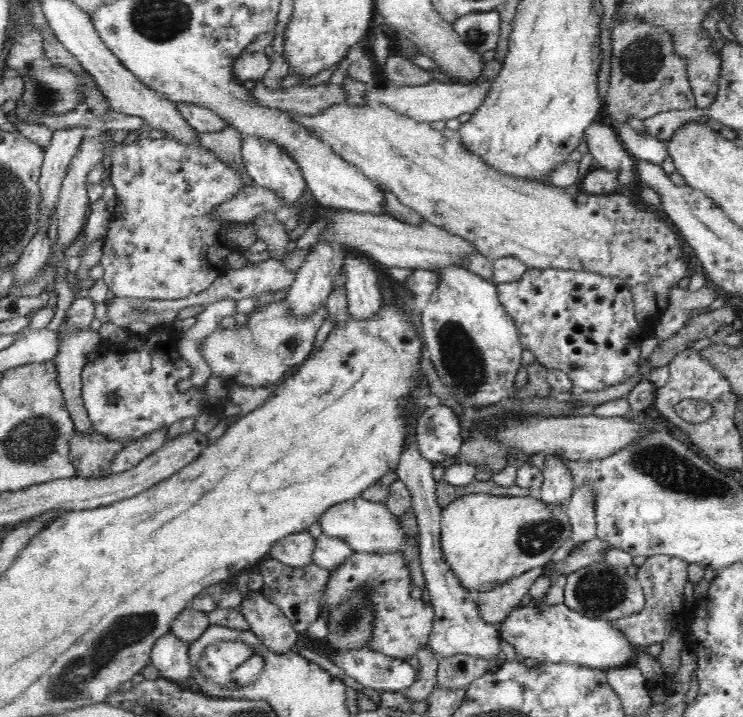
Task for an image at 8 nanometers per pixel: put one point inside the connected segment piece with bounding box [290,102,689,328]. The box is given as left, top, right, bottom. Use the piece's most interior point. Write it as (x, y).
(608, 234)

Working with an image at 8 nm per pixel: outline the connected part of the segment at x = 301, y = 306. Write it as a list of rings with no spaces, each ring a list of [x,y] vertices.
[[[318,240],[310,248],[302,267],[295,273],[294,283],[288,288],[291,312],[312,312],[327,300],[342,272],[343,253],[339,245],[324,240]]]

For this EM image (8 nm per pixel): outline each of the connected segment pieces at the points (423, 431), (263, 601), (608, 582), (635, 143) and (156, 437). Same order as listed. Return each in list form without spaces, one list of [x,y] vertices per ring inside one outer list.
[[[443,404],[422,412],[416,420],[414,436],[421,455],[433,463],[456,456],[464,444],[462,420]]]
[[[251,590],[248,597],[243,598],[240,611],[250,623],[251,631],[261,640],[262,647],[276,655],[291,654],[302,638],[282,609],[270,603],[260,590]]]
[[[605,560],[572,573],[565,580],[564,603],[584,616],[615,621],[638,614],[645,606],[644,591],[637,577],[630,576],[625,568],[612,566]]]
[[[629,123],[612,124],[617,130],[619,140],[625,149],[636,159],[650,161],[662,165],[667,157],[667,142],[658,140],[654,136],[640,135],[636,129],[632,129]]]
[[[162,426],[152,434],[146,434],[134,442],[127,443],[123,451],[114,458],[111,466],[112,473],[118,474],[140,464],[144,458],[150,456],[154,450],[158,450],[166,442],[167,432],[168,426]]]

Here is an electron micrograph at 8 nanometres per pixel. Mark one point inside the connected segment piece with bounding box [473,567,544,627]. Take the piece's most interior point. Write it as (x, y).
(494, 607)

